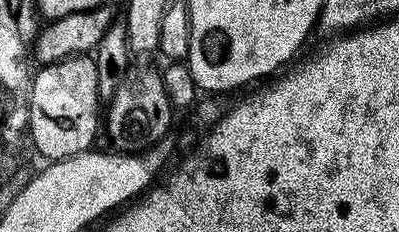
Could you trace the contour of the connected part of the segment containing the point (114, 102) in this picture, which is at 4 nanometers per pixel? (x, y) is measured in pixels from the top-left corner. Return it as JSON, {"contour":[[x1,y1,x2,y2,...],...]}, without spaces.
{"contour":[[133,68,106,105,106,129,108,125,111,148,121,153,143,154,170,133,172,116,174,110,166,95,163,76,157,70,155,73,152,69]]}

